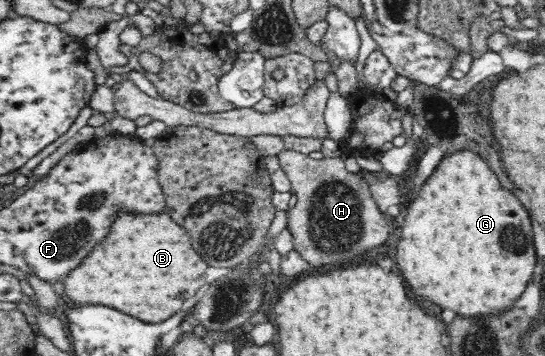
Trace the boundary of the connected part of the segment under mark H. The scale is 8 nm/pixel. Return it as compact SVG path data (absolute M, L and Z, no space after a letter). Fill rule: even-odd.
M283 149L276 156L295 191L292 205L287 210L288 226L293 235L295 250L303 255L303 259L307 263L311 263L313 267L345 265L355 259L361 259L363 255L371 253L373 249L377 249L379 245L383 245L389 239L389 222L384 218L383 212L371 195L370 185L363 178L359 178L357 173L347 172L341 157L325 157L321 161L315 161L308 155L289 149Z

